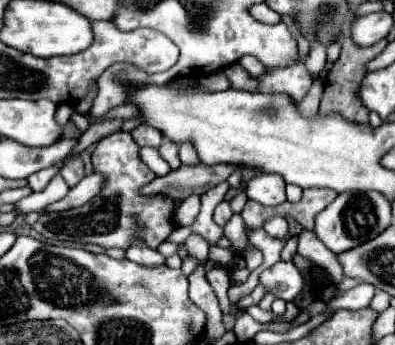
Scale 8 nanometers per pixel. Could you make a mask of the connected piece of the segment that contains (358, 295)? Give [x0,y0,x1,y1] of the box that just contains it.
[327,283,376,313]

